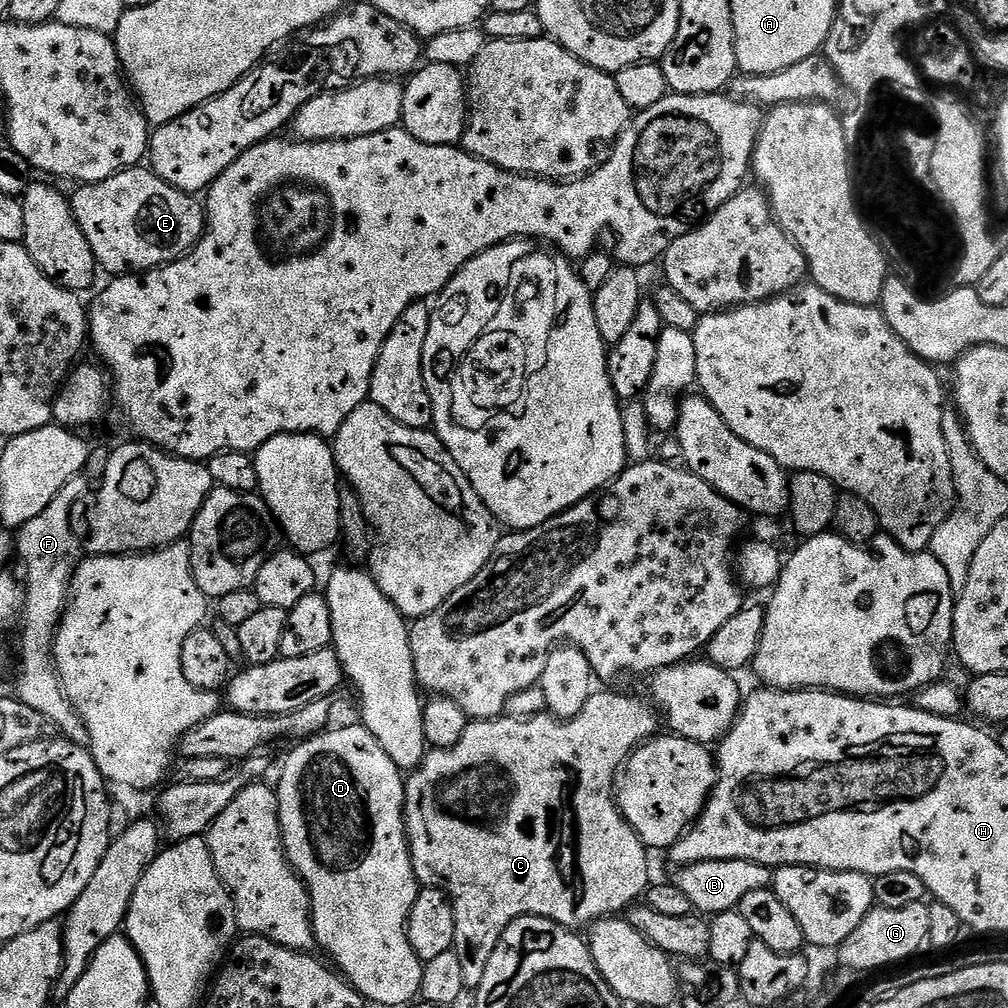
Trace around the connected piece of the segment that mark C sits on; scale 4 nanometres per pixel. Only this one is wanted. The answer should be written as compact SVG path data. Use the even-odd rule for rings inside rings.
M596 690L586 702L586 706L582 706L580 713L569 720L559 721L551 714L541 714L528 719L516 719L504 714L494 720L472 720L466 734L462 734L462 738L453 748L431 749L423 762L411 769L404 785L404 829L408 835L410 858L416 879L423 887L440 888L452 899L454 950L458 954L458 962L462 962L462 982L465 989L475 990L480 987L482 974L486 974L486 966L490 962L490 954L494 954L504 928L510 926L510 922L514 922L519 916L541 916L558 922L564 928L584 930L597 920L623 913L647 893L650 887L649 849L644 847L636 831L620 813L614 795L618 773L628 763L629 756L641 744L653 739L662 728L662 720L657 709L647 699L644 700L639 700L636 696L623 696L620 692Z

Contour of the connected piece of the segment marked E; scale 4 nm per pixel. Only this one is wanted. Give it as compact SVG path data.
M147 167L126 168L102 182L80 184L76 193L71 193L72 213L82 226L82 234L86 234L86 242L90 242L90 250L94 250L96 263L113 277L143 274L161 268L175 260L180 260L196 247L196 243L204 237L206 208L200 204L195 195L180 192L174 186L162 182Z

